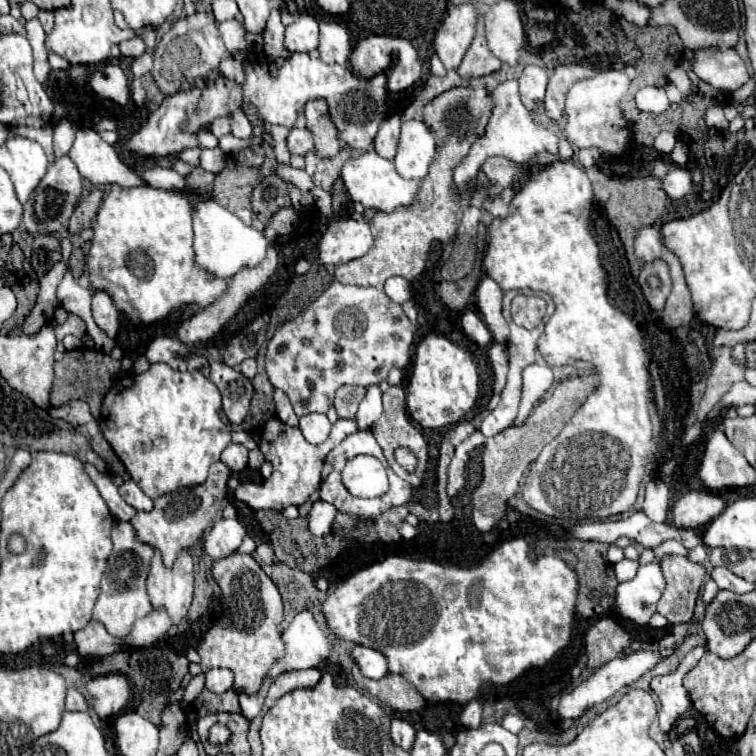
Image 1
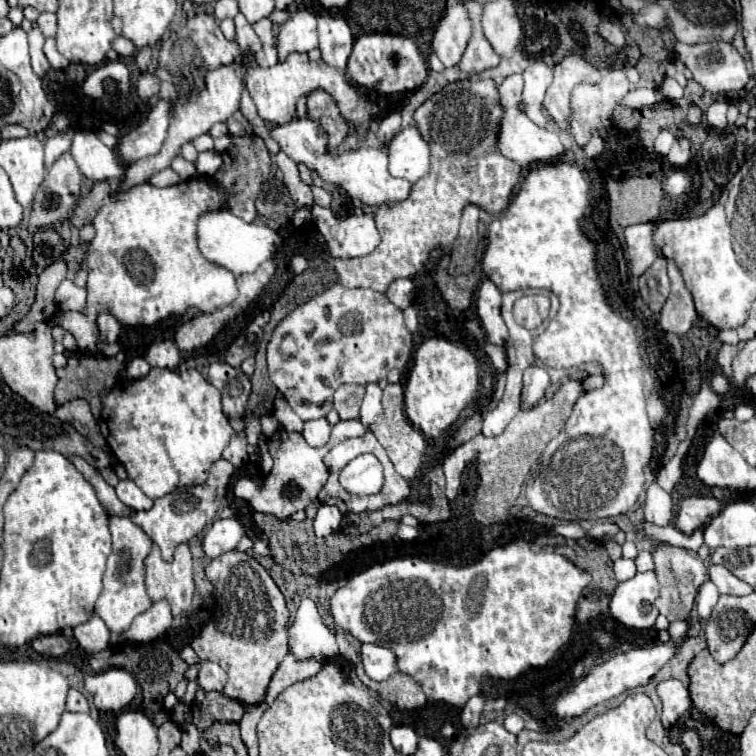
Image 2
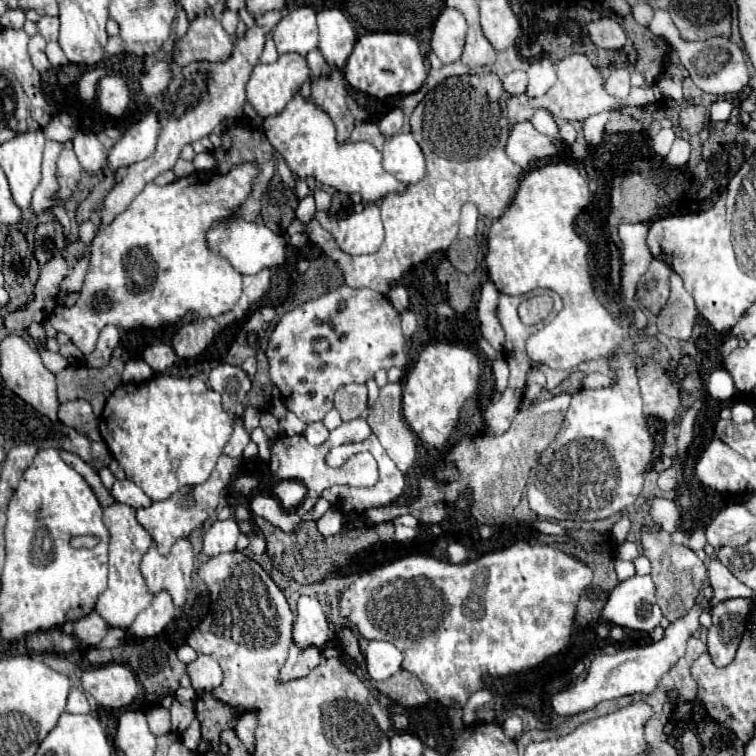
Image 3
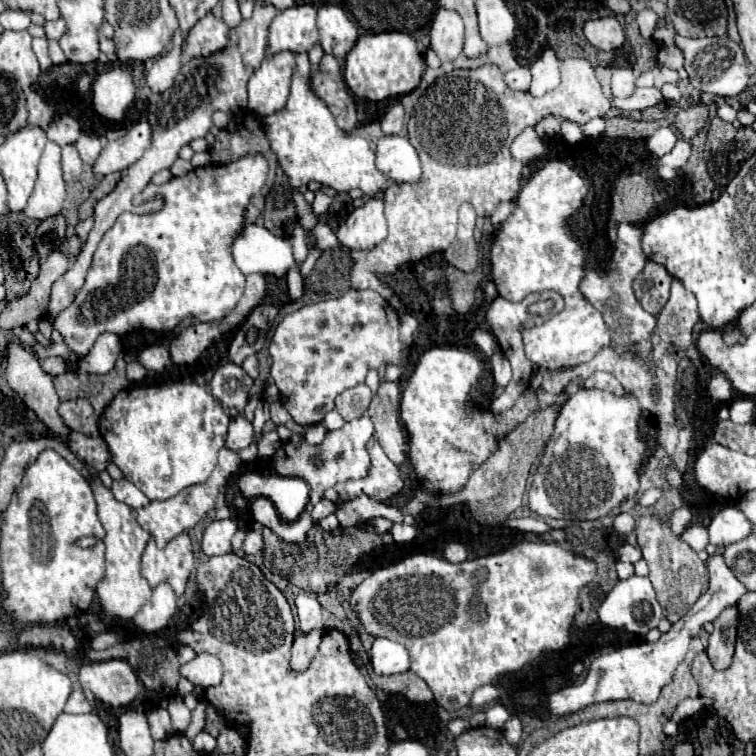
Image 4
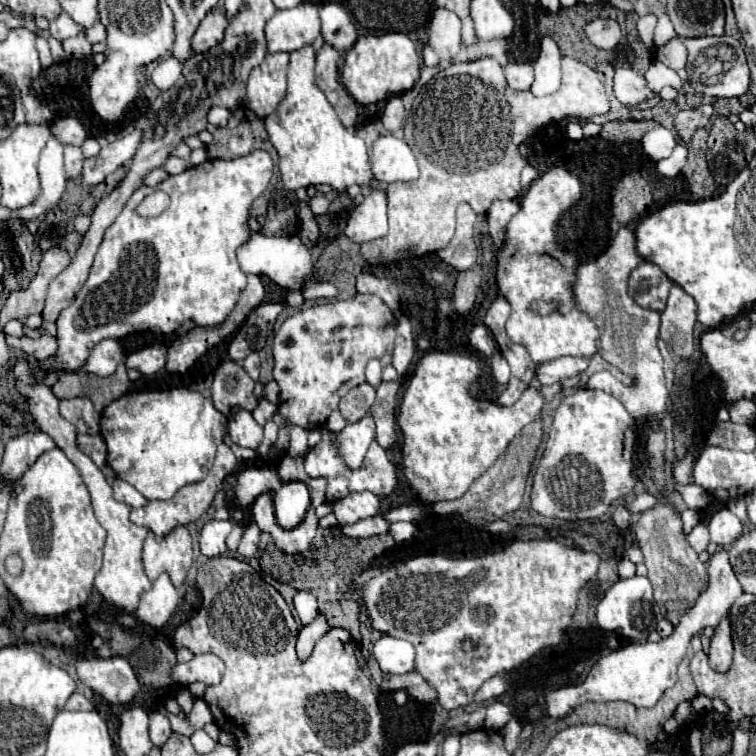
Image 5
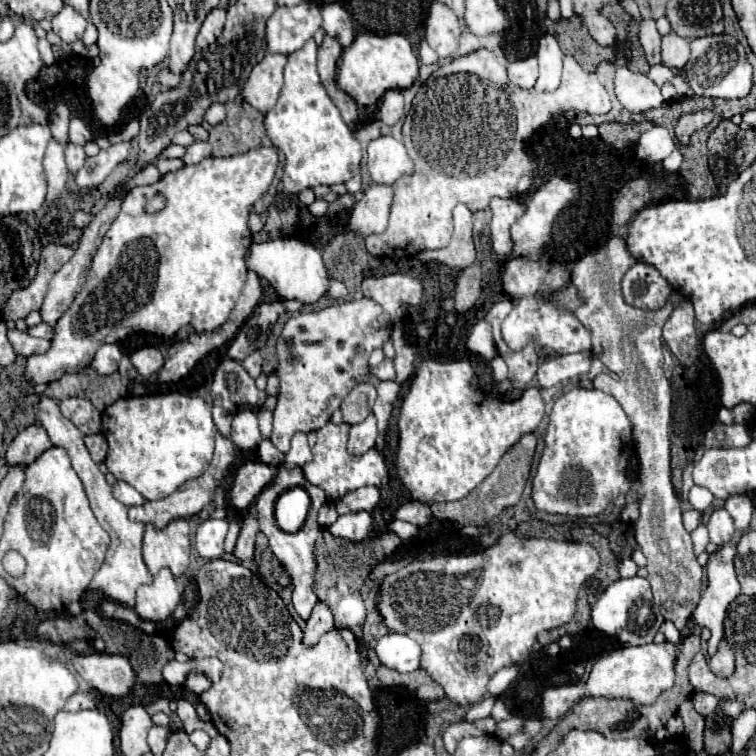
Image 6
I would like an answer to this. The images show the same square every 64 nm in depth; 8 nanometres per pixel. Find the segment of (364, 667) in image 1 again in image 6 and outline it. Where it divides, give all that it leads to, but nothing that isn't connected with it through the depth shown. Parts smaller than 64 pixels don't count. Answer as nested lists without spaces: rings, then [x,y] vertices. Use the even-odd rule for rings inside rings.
[[[390,632],[382,636],[376,644],[376,654],[386,668],[402,674],[418,670],[422,660],[420,644],[410,636],[398,634],[398,632]]]

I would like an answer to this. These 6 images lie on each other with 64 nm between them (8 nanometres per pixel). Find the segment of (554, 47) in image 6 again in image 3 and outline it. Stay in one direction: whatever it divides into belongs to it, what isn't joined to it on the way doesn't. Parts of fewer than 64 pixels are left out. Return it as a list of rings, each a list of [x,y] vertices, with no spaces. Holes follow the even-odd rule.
[[[540,58],[530,64],[528,68],[528,90],[526,94],[530,98],[546,94],[556,84],[556,68],[550,62],[550,58]]]

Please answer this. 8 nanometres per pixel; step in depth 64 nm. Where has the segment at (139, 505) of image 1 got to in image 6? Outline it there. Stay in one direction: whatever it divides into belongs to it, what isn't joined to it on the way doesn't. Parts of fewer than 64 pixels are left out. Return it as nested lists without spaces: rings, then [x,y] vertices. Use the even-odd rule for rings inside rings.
[[[118,480],[118,482],[114,484],[114,496],[116,496],[122,504],[126,504],[126,506],[138,506],[138,504],[144,504],[144,502],[146,502],[144,496],[142,496],[136,488],[132,488],[130,484],[126,484],[126,482],[122,482],[122,480]]]

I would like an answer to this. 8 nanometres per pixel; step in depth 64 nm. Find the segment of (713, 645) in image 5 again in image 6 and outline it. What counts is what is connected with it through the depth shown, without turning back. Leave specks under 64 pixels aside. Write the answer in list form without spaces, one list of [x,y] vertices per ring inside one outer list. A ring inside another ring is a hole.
[[[722,640],[716,656],[708,658],[708,664],[716,676],[732,676],[734,674],[734,656],[732,656],[732,650],[728,648],[726,640]]]

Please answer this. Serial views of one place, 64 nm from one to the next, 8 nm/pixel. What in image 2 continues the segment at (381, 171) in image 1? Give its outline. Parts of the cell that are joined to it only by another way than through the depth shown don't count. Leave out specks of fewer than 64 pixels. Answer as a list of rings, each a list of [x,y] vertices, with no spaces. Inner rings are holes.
[[[294,116],[286,124],[272,124],[270,126],[270,136],[280,144],[280,150],[288,154],[296,164],[306,164],[310,170],[318,172],[318,176],[330,184],[336,184],[344,188],[352,198],[360,198],[362,204],[370,206],[380,206],[384,202],[398,202],[408,198],[412,184],[408,180],[394,178],[388,172],[388,156],[386,152],[378,148],[356,148],[356,150],[346,150],[342,154],[334,154],[328,150],[328,134],[320,130],[320,122],[312,118],[298,118]]]

